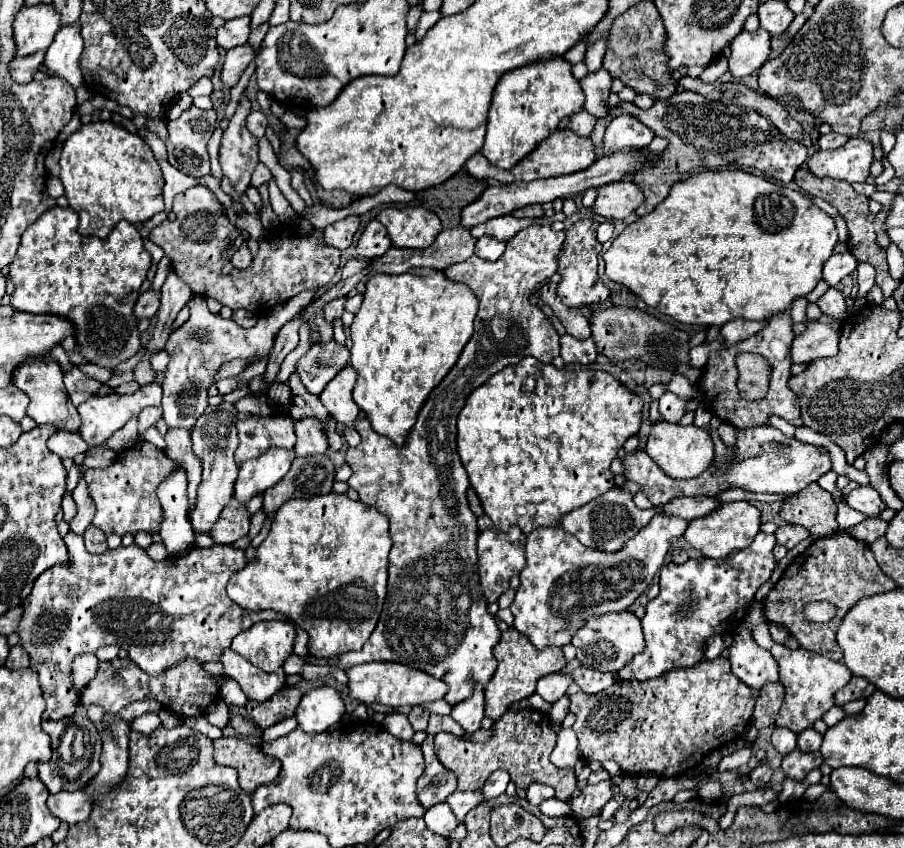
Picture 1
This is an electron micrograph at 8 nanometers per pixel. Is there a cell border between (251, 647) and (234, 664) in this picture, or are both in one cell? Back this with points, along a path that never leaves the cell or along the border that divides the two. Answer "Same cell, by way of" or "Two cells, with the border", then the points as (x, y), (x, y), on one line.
Two cells, with the border (230, 649), (240, 654), (245, 660), (248, 660), (253, 666), (262, 671), (273, 673), (282, 669)

